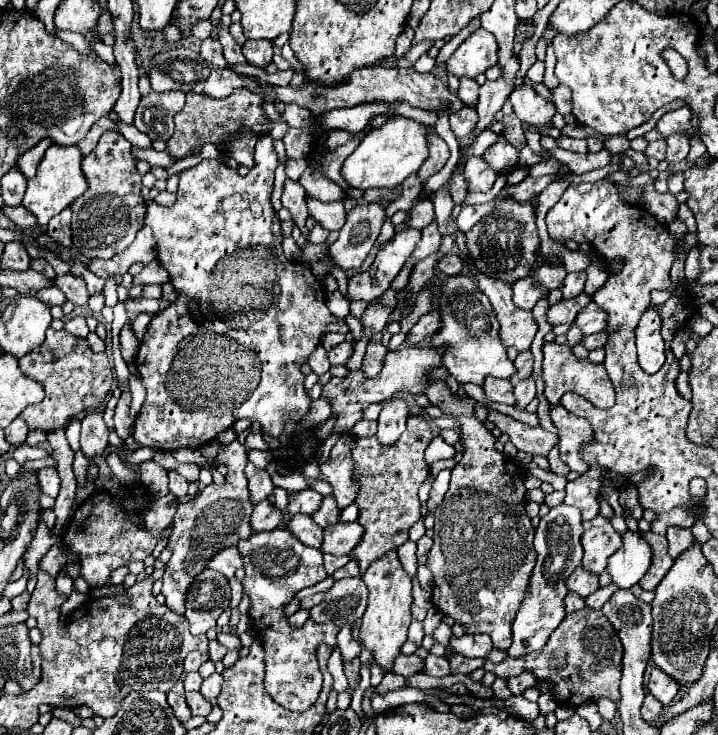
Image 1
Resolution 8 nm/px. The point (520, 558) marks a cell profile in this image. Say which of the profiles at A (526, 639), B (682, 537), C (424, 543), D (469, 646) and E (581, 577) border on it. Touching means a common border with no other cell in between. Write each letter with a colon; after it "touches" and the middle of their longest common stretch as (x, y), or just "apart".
A: touches (527, 591)
B: apart
C: touches (428, 552)
D: touches (483, 632)
E: apart

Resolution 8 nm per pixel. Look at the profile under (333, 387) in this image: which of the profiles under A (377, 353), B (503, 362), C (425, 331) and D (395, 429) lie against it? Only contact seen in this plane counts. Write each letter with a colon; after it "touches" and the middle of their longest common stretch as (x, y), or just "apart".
A: touches (379, 371)
B: touches (443, 353)
C: touches (417, 344)
D: touches (392, 398)

